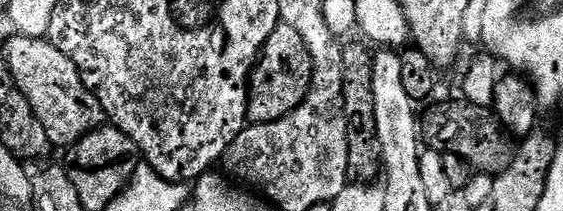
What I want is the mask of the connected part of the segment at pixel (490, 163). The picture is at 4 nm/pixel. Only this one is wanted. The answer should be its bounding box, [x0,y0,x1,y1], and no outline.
[421,99,517,175]

